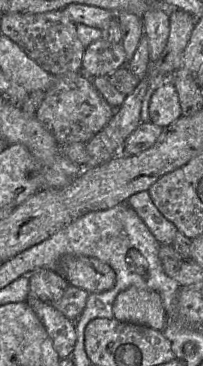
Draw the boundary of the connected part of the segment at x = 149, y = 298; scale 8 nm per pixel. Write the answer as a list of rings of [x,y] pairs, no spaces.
[[[129,287],[121,291],[113,303],[113,317],[121,322],[130,322],[163,330],[168,316],[158,292]]]

